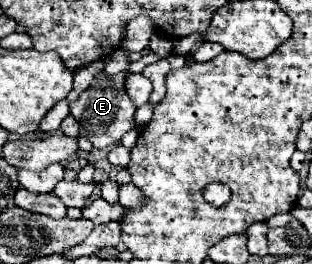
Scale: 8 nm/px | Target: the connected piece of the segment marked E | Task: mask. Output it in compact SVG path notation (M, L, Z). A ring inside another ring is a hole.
M99 71L89 89L85 89L79 99L75 103L71 103L71 115L77 119L79 123L79 133L83 137L87 137L93 147L103 149L109 145L117 145L121 141L121 137L133 129L133 115L135 115L135 105L131 105L131 99L125 93L125 81L127 73L117 73L117 75L107 75L105 71Z

